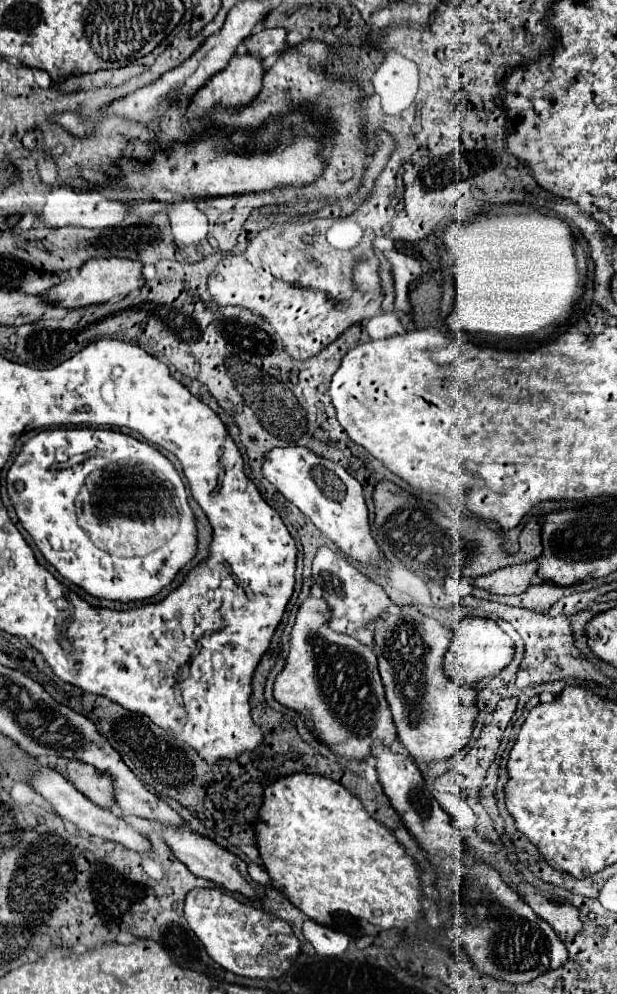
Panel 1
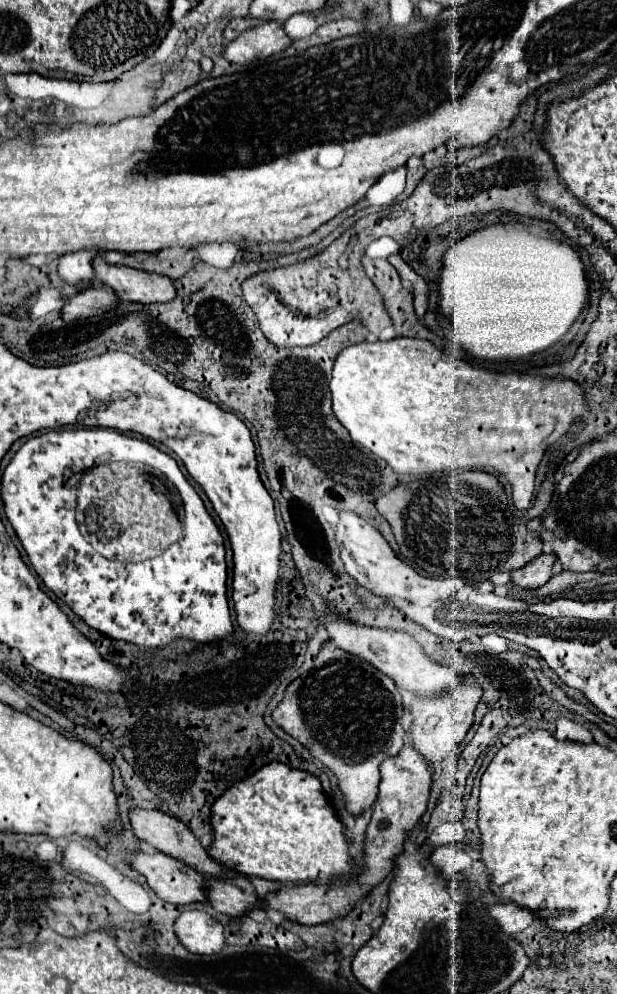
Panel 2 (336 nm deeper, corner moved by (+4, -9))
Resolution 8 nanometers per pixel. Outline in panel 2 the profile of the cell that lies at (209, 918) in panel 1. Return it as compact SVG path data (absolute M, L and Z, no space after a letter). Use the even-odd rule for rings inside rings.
M183 911L175 921L179 943L197 955L213 955L223 949L223 925L205 911Z

